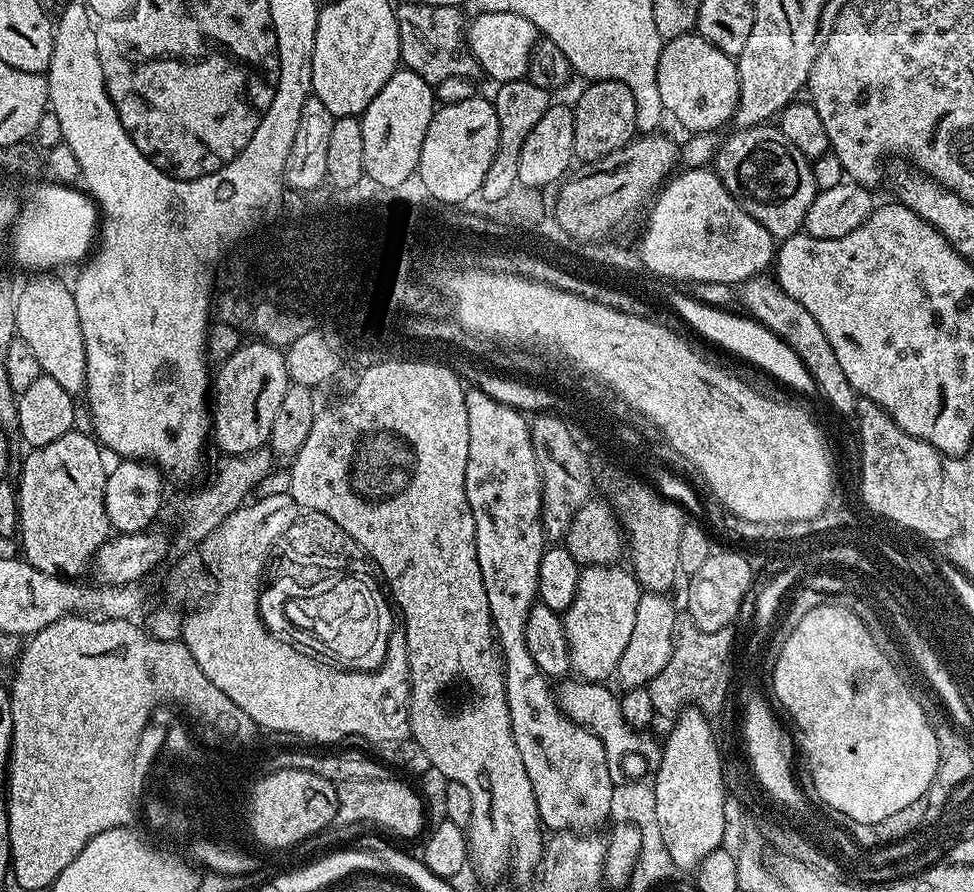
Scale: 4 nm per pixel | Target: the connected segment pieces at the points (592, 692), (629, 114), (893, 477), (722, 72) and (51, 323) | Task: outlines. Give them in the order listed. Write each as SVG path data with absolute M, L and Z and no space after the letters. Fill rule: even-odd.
M564 678L555 685L554 699L560 705L570 720L581 724L583 728L589 728L592 733L604 744L608 769L610 774L616 778L621 775L622 765L627 756L642 756L649 765L656 766L660 762L661 745L656 744L650 737L644 736L643 731L637 730L622 718L622 706L620 696L612 693L607 683L604 682L581 682L576 678Z
M593 80L587 87L572 108L574 157L580 162L606 158L606 154L626 146L637 135L636 103L628 86L617 80Z
M857 399L855 420L856 432L860 435L858 494L867 500L869 510L891 521L899 521L905 533L913 532L924 540L951 541L954 516L944 509L946 464L939 450L906 434L906 430L872 400Z
M689 34L667 41L658 58L658 91L662 94L662 106L669 117L672 116L689 133L723 129L731 121L738 106L740 75L733 57L727 56L718 46L714 46L705 36Z
M36 274L33 280L16 292L16 335L19 340L26 342L38 361L41 373L54 382L62 385L62 390L73 394L80 394L84 391L86 382L86 346L82 338L82 322L78 322L78 306L74 302L74 294L69 285L64 285L56 274Z

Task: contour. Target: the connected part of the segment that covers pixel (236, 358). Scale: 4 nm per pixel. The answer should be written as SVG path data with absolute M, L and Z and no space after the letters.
M241 343L240 349L219 365L220 373L214 376L214 444L216 440L217 446L221 448L219 451L229 456L246 454L267 445L270 426L274 426L276 411L278 406L282 406L282 398L290 383L284 352L273 344L254 343Z

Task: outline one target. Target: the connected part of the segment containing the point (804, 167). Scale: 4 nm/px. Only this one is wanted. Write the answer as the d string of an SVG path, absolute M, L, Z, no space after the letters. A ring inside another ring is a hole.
M771 123L767 124L759 124L758 126L754 126L753 128L736 128L735 131L733 131L733 136L730 136L730 134L724 136L724 141L722 142L721 149L718 150L717 156L714 161L714 171L716 174L716 177L722 182L722 186L726 186L726 190L732 197L738 201L738 203L742 206L742 210L746 210L746 214L750 214L750 218L754 218L758 222L762 222L762 226L766 226L766 230L770 235L773 236L777 241L785 240L786 238L790 238L793 236L795 232L801 231L804 227L804 219L806 218L806 214L810 210L810 206L813 204L814 201L816 201L816 194L817 194L817 187L816 187L816 179L814 178L814 170L812 169L812 160L809 159L809 157L806 157L802 154L802 150L798 150L798 146L794 146L794 142L786 142L786 134L782 134L779 130L779 127L773 126Z

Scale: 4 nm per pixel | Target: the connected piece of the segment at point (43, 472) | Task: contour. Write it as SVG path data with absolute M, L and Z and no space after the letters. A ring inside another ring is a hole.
M73 430L62 434L62 438L54 438L50 446L31 449L20 468L18 539L24 547L22 556L35 568L51 576L80 578L83 572L87 573L92 557L108 541L113 531L112 523L106 518L104 501L110 468L107 463L104 465L105 453L101 445L85 432Z

